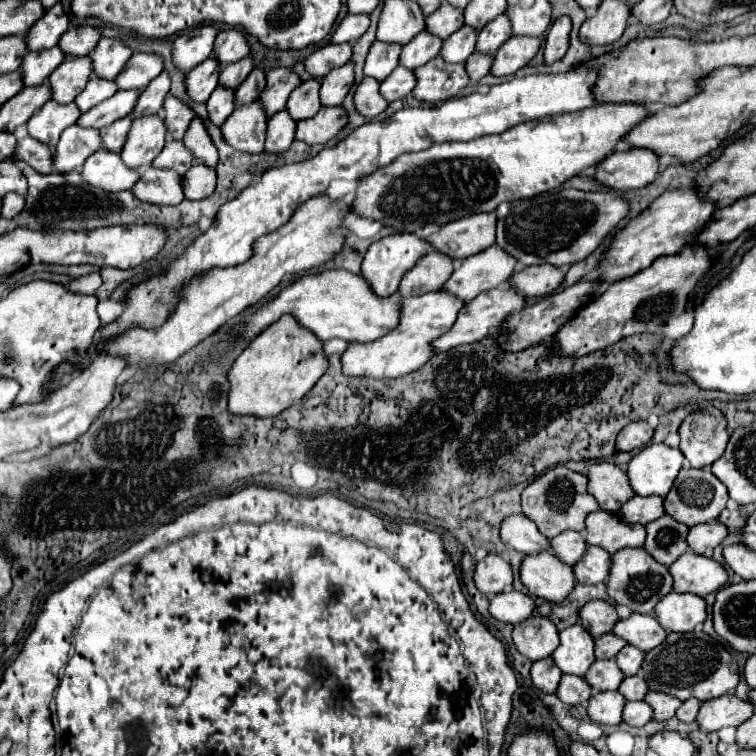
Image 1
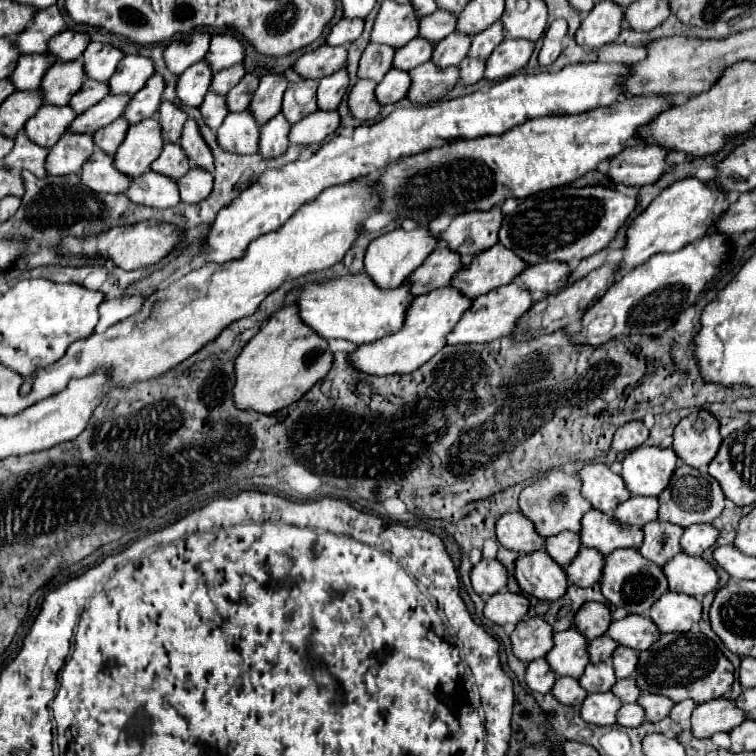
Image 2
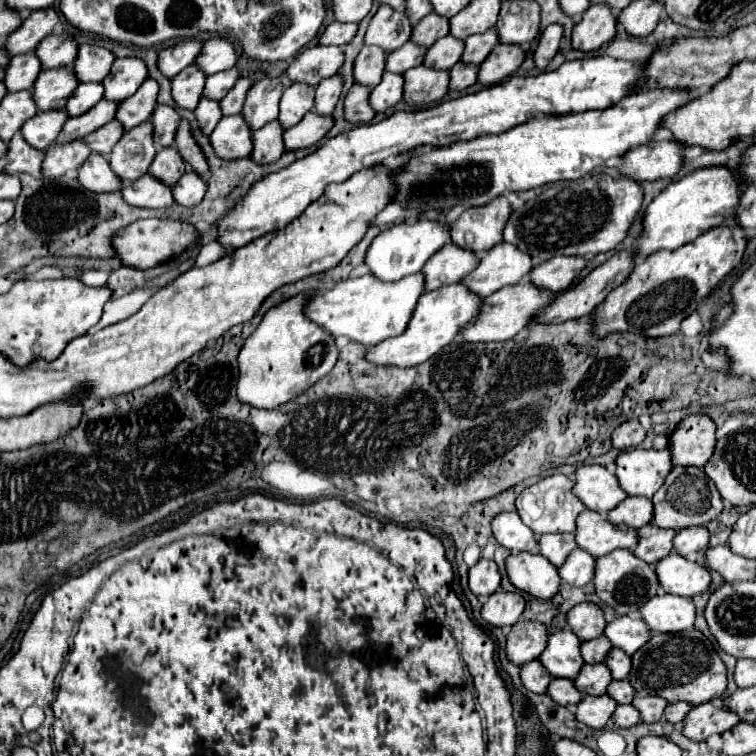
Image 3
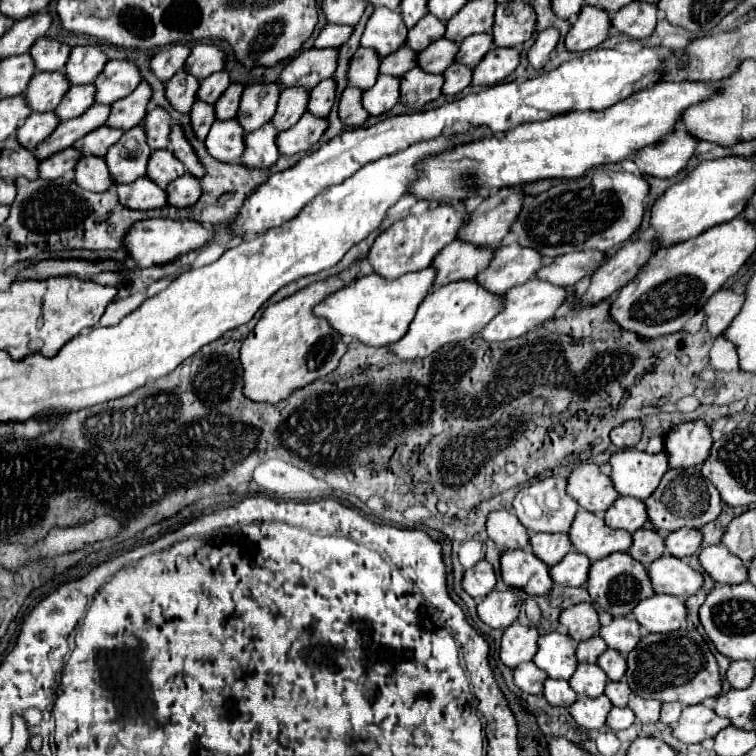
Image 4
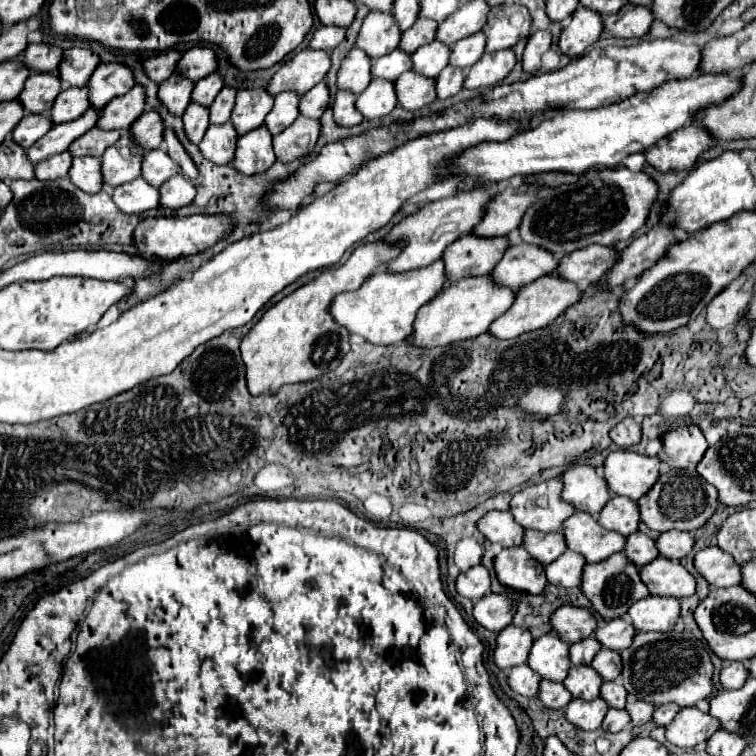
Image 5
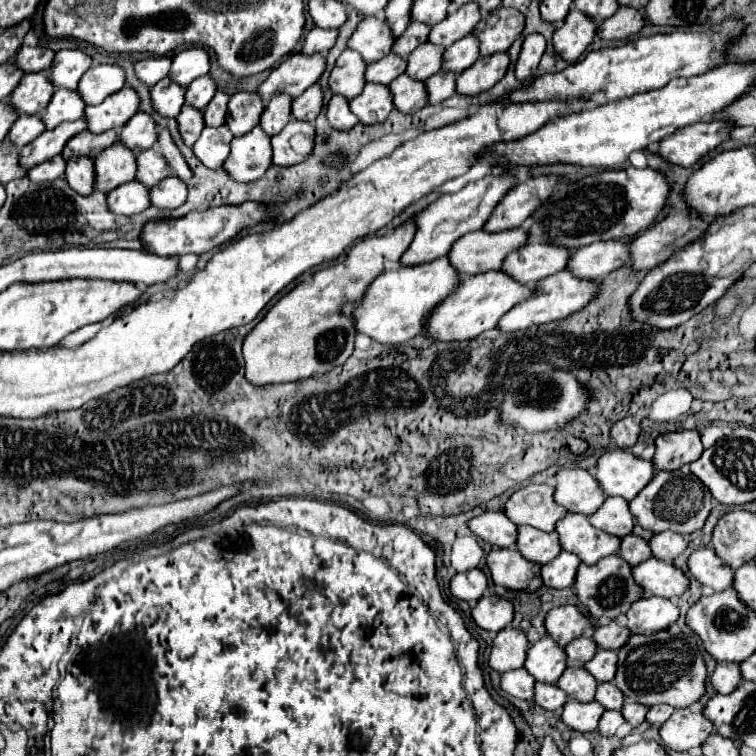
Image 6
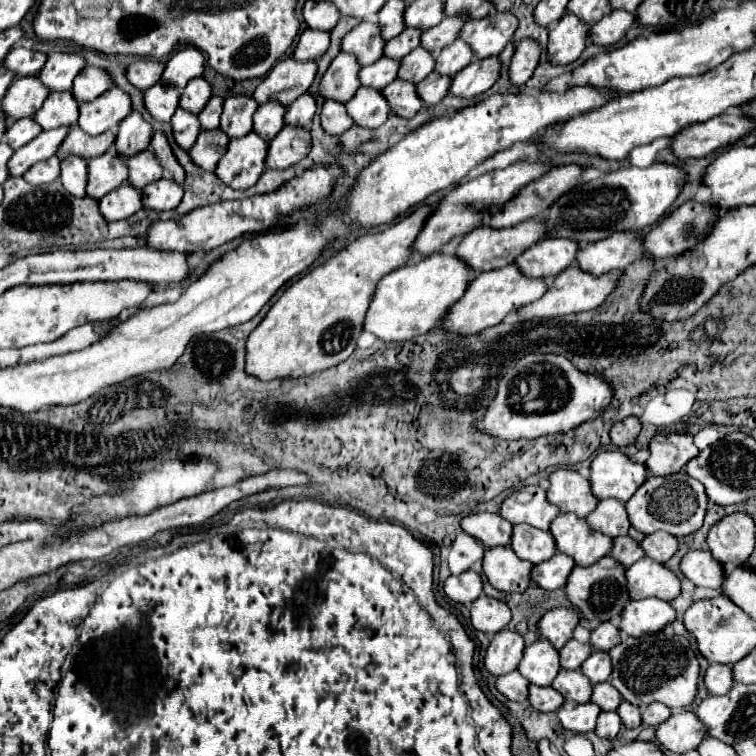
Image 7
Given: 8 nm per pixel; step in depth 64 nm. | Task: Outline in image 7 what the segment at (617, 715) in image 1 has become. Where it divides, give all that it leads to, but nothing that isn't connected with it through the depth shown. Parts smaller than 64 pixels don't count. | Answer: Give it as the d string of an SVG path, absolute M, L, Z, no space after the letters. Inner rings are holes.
M564 700L564 704L558 708L558 720L560 724L578 734L586 734L594 730L596 726L596 716L600 714L600 708L596 704L586 702L586 704L572 704L572 700Z

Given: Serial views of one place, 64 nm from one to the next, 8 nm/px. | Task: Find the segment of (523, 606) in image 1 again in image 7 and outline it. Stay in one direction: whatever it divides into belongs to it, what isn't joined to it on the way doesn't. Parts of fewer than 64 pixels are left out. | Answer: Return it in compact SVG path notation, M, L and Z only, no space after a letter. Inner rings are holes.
M484 594L470 606L472 626L484 634L496 634L506 628L510 616L510 608L504 602L496 598L486 598Z

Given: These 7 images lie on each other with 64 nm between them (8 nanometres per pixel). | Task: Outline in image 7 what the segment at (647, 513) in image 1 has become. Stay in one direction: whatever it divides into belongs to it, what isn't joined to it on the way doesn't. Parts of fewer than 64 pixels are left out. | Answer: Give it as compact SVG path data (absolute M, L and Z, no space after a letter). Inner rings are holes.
M600 500L596 510L588 514L586 518L588 526L596 532L602 532L610 538L616 538L616 536L624 536L628 534L628 516L624 512L624 504L618 502L618 500Z

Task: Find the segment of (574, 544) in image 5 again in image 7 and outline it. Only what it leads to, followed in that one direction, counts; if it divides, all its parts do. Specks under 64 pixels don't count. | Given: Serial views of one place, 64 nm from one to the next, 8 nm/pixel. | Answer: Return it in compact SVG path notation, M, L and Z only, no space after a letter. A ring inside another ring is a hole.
M558 514L550 524L550 532L554 536L556 550L568 554L576 566L592 566L612 548L612 540L608 536L592 532L586 520L572 514Z

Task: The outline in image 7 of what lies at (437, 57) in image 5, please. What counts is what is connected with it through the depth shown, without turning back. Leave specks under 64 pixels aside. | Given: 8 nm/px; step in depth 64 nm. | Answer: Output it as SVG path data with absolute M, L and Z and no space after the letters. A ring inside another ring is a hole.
M416 48L400 60L398 78L416 84L424 80L424 76L428 76L432 70L434 70L434 56L424 48Z

